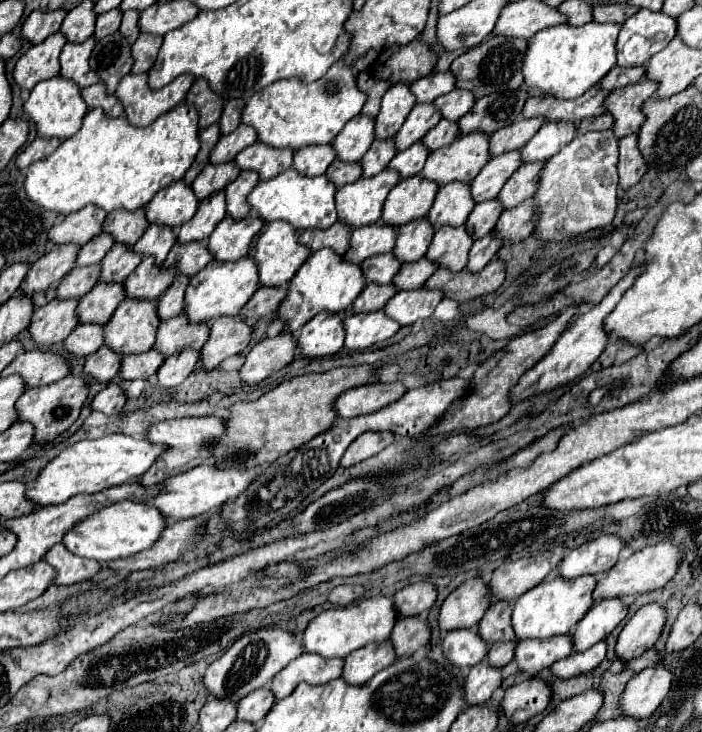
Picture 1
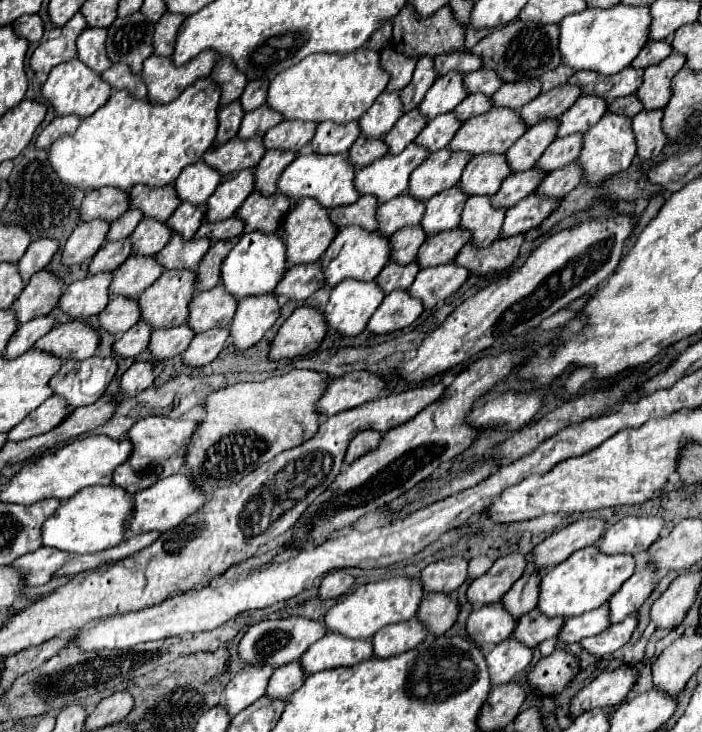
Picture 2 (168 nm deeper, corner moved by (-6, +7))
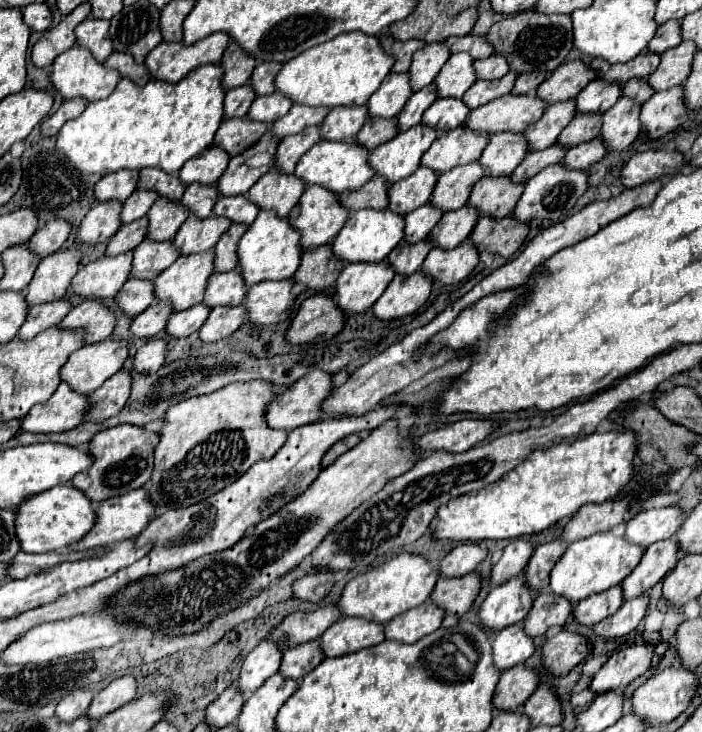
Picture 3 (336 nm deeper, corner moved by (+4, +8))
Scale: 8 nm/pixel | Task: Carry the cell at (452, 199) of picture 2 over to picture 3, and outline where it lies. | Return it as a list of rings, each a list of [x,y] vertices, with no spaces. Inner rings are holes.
[[[479,161],[453,167],[451,171],[443,173],[439,177],[437,187],[433,191],[433,197],[431,197],[431,203],[435,207],[441,207],[443,211],[453,211],[453,209],[463,207],[469,199],[473,185],[483,175],[485,175],[485,167],[481,167]]]

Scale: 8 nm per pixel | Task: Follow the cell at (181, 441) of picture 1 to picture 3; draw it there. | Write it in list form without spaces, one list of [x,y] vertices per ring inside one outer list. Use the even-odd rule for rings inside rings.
[[[117,425],[107,431],[97,433],[89,443],[89,455],[93,457],[93,467],[85,473],[79,473],[71,485],[81,489],[89,501],[99,503],[127,491],[143,487],[153,471],[153,449],[157,445],[157,433],[145,433],[141,427],[135,425]]]

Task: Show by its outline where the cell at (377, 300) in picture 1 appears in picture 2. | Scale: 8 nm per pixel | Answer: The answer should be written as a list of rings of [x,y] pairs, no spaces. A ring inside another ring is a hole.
[[[389,262],[389,264],[379,272],[379,276],[377,276],[375,282],[379,284],[379,288],[381,288],[385,294],[389,294],[389,292],[393,292],[393,290],[407,290],[407,288],[413,284],[417,272],[419,272],[419,268],[417,268],[415,262],[411,262],[411,264],[407,264],[407,266],[399,266],[399,264],[395,264],[395,262]]]

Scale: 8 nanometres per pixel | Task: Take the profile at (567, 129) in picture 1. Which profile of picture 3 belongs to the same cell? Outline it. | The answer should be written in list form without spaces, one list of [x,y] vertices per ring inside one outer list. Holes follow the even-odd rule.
[[[591,81],[577,97],[577,111],[579,113],[605,113],[611,109],[617,99],[621,97],[621,85],[609,85],[607,81]]]

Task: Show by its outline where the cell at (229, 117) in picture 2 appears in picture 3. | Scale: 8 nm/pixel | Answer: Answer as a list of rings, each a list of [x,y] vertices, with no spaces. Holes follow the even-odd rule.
[[[245,83],[237,89],[229,89],[225,95],[225,117],[223,119],[245,117],[251,103],[255,101],[255,97],[257,97],[257,93],[249,83]]]

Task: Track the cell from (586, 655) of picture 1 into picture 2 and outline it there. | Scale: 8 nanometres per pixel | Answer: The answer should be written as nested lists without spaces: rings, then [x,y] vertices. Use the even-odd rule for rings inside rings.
[[[631,614],[631,616],[627,616],[623,622],[619,622],[619,624],[615,624],[615,626],[609,626],[609,628],[607,628],[605,632],[601,632],[599,636],[583,638],[583,640],[579,642],[579,646],[581,646],[585,652],[603,658],[603,656],[613,654],[615,650],[619,650],[619,648],[631,638],[635,626],[637,626],[637,616]]]

